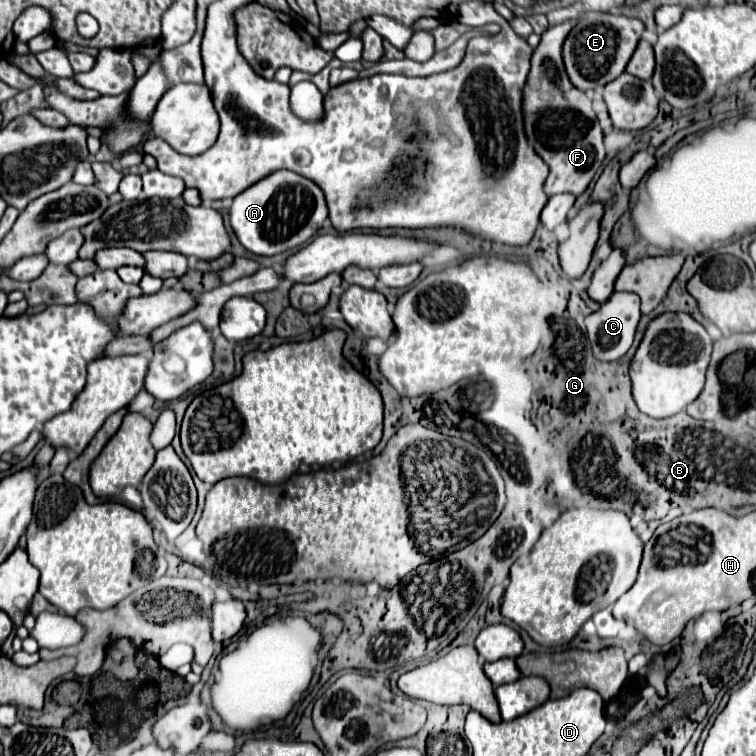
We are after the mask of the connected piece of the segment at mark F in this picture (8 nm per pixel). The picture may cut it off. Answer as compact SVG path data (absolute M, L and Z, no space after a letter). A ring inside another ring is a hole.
M565 21L561 25L549 27L541 35L541 43L533 51L531 71L523 87L523 131L529 145L549 167L549 175L545 181L547 197L553 197L557 193L571 193L579 197L589 187L595 173L605 161L603 133L591 107L591 99L579 89L573 89L571 81L565 77L561 45L571 27L573 21Z

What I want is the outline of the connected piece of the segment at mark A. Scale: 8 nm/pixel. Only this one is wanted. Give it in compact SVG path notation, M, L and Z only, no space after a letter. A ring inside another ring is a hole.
M277 171L265 181L251 185L233 199L229 223L239 243L255 255L277 255L307 243L327 219L327 205L321 189L293 171Z

